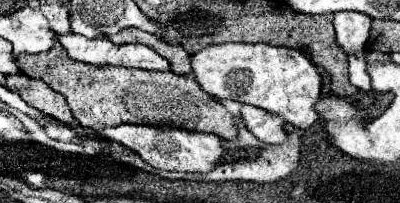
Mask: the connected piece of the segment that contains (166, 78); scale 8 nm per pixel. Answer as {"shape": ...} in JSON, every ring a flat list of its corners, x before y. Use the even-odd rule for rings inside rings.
{"shape":[[56,43,48,53,20,55,16,65,24,75,42,79,46,85,58,91,70,105,74,119,82,127,90,127,94,131,124,123,138,123,214,133,226,141,234,141,238,137,238,127,232,113,222,107,218,99,204,93,190,75,176,75,172,71,140,71,112,65,94,67,70,59,60,43]]}

